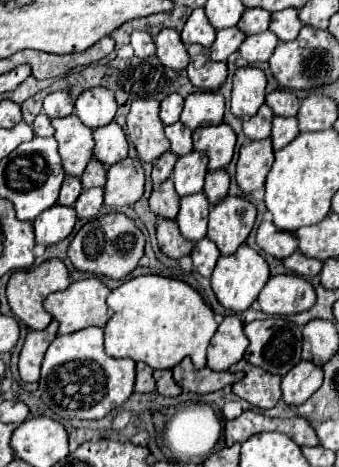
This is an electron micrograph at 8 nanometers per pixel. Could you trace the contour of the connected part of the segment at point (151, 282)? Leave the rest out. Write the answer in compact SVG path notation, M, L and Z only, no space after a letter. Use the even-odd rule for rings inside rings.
M154 274L136 276L110 292L108 306L114 312L104 330L104 348L110 356L128 356L134 362L156 360L146 362L154 370L172 368L184 356L190 356L198 370L206 366L206 348L218 324L202 296L186 282Z

